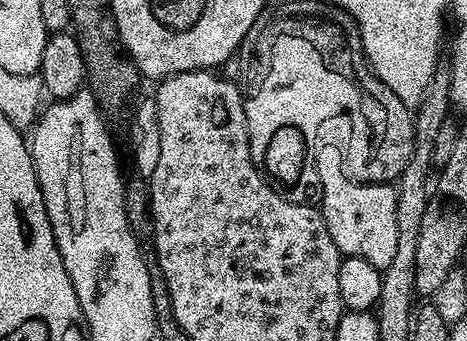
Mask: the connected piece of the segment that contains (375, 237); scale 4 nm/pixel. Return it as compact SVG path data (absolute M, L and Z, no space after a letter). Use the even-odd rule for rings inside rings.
M323 144L318 147L315 155L315 172L318 181L323 182L323 219L329 228L329 236L333 236L333 244L337 244L343 258L360 258L369 260L373 268L382 272L397 252L397 196L396 187L385 182L356 182L345 169L345 154L334 145Z

